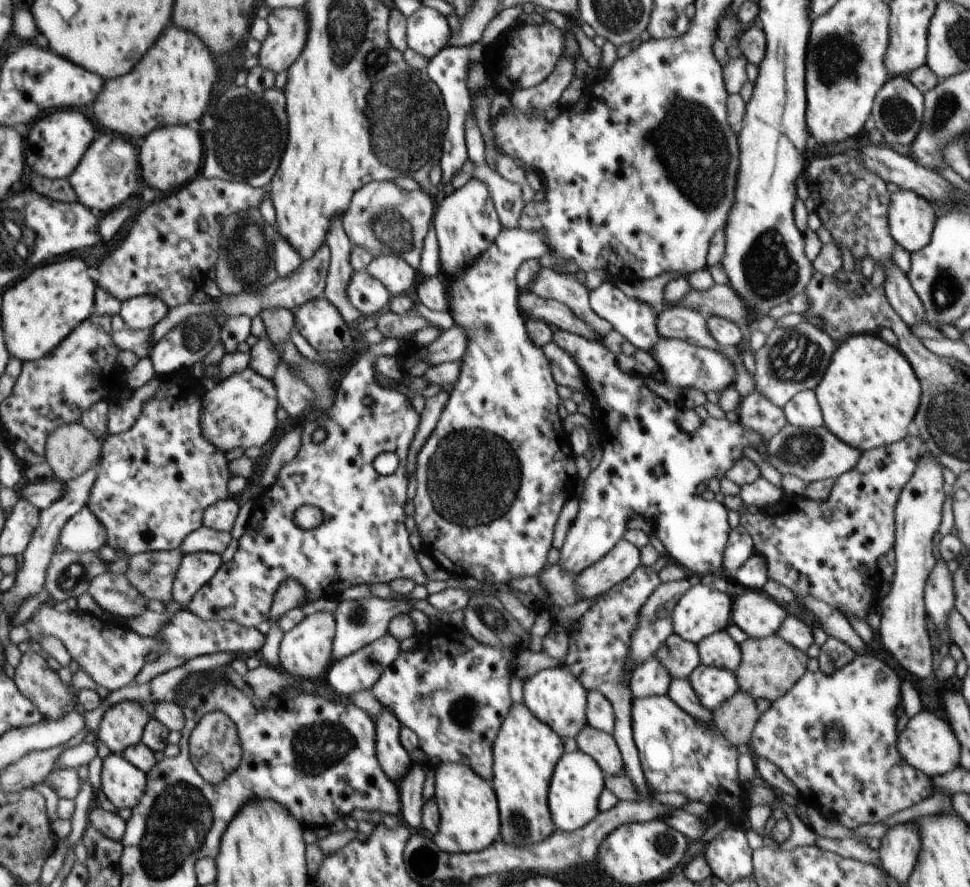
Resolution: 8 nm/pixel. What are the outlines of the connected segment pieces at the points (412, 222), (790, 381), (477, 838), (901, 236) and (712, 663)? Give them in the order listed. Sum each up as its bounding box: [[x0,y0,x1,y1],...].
[[342,181,435,270],[755,320,836,408],[435,762,501,853],[887,189,936,253],[697,629,740,673]]

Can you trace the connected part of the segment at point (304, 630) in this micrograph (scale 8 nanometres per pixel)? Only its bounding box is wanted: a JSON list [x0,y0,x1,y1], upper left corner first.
[278,611,335,681]

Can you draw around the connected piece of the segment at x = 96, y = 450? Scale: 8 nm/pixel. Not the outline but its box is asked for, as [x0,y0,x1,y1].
[46,422,102,480]

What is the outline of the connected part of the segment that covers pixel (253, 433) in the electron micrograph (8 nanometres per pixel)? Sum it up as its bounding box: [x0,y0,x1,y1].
[201,368,278,453]

